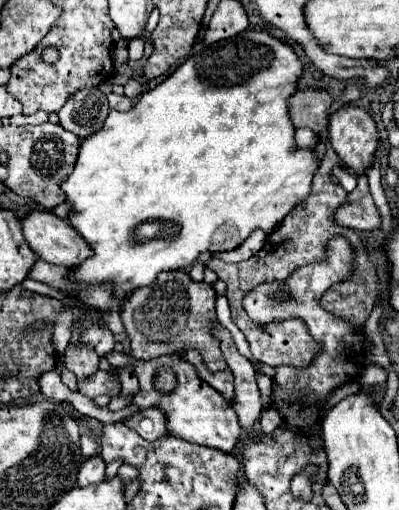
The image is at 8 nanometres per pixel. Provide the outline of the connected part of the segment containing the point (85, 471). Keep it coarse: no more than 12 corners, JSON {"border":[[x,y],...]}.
{"border":[[90,457],[78,471],[78,485],[104,481],[106,463]]}

